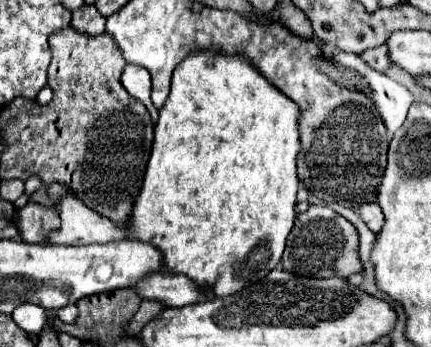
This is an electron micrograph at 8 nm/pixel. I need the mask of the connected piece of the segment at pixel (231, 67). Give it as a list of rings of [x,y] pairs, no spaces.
[[[203,51],[203,55],[187,55],[187,59],[175,69],[173,81],[171,81],[171,93],[159,111],[159,121],[155,125],[155,139],[153,139],[151,157],[147,161],[143,185],[141,185],[141,191],[135,199],[135,205],[133,205],[133,211],[131,211],[127,223],[117,225],[111,219],[107,219],[107,217],[99,215],[97,211],[89,209],[87,205],[83,205],[77,197],[67,197],[59,205],[61,227],[59,227],[59,231],[55,231],[55,235],[51,235],[51,243],[89,245],[89,243],[109,243],[109,241],[119,241],[119,239],[145,241],[145,243],[151,243],[155,249],[161,251],[163,265],[169,273],[187,275],[199,289],[211,287],[215,297],[227,297],[227,295],[239,293],[243,287],[257,283],[271,269],[275,269],[275,265],[281,261],[281,255],[285,249],[285,239],[293,227],[295,195],[297,195],[297,187],[299,187],[299,179],[295,175],[295,169],[297,169],[295,159],[299,153],[297,121],[299,121],[297,105],[291,103],[291,99],[287,99],[283,93],[275,91],[275,87],[271,87],[271,83],[267,83],[267,79],[261,79],[259,71],[255,71],[255,67],[251,67],[251,63],[247,63],[247,59],[227,59],[227,55],[211,55],[211,51]]]

